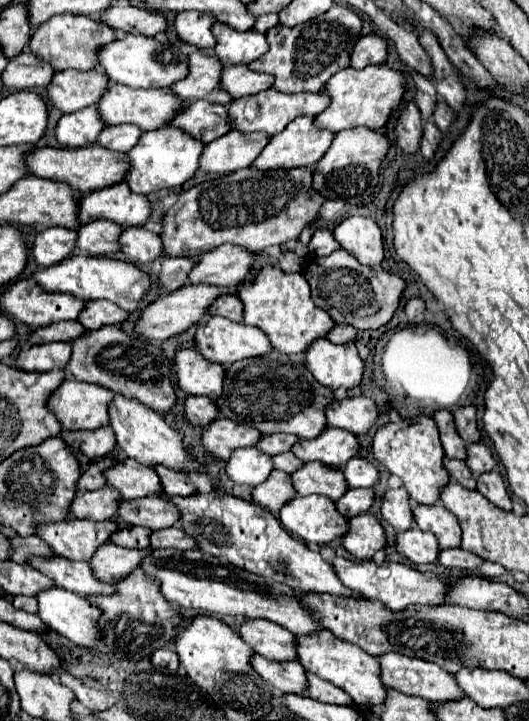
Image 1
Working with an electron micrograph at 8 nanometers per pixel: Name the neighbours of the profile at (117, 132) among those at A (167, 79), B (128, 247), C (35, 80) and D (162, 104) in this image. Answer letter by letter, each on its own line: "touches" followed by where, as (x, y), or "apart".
A: apart
B: apart
C: apart
D: touches (126, 123)

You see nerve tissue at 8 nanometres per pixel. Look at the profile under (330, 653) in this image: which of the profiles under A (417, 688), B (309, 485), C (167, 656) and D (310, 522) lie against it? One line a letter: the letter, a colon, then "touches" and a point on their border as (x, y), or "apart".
A: touches (379, 672)
B: apart
C: apart
D: apart

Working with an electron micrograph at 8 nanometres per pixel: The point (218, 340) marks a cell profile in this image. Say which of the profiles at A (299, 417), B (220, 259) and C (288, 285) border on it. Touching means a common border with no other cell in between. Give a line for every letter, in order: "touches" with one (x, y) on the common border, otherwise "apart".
A: touches (249, 358)
B: apart
C: touches (261, 330)

